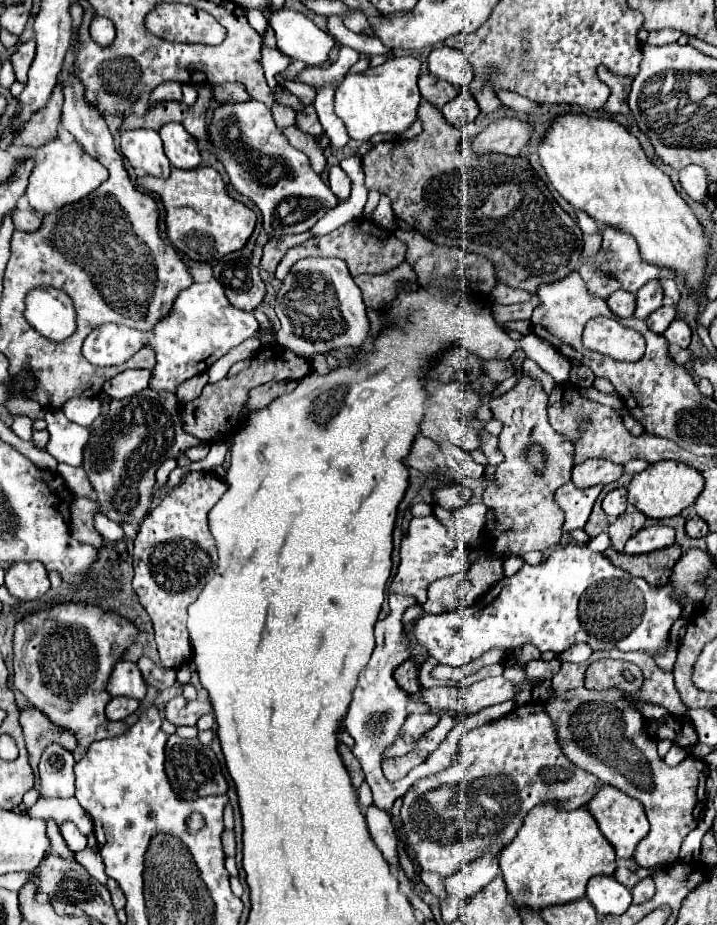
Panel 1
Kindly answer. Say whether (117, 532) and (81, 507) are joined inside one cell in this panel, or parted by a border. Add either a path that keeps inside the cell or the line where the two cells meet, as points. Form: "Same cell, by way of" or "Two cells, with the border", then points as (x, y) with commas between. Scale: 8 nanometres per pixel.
Two cells, with the border (99, 508), (94, 512), (94, 526), (95, 529), (103, 536), (103, 539), (105, 541)

